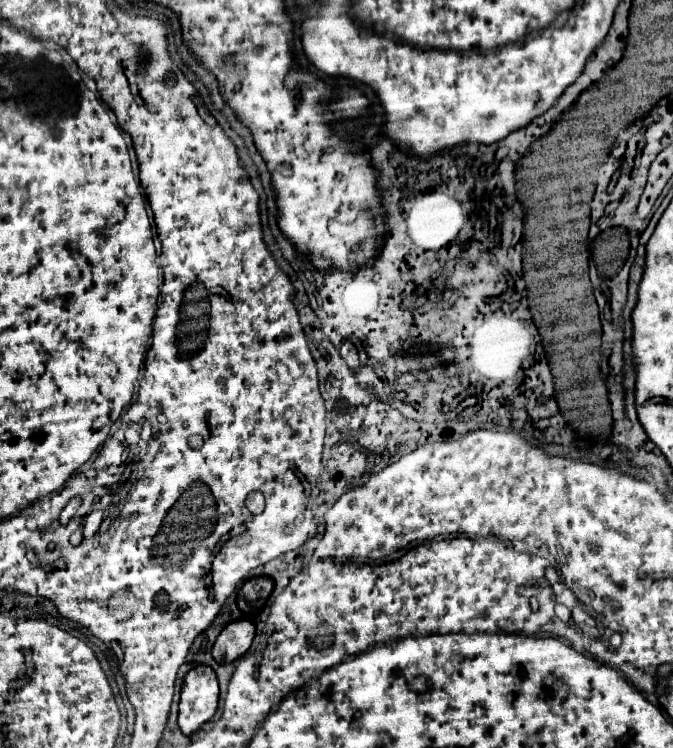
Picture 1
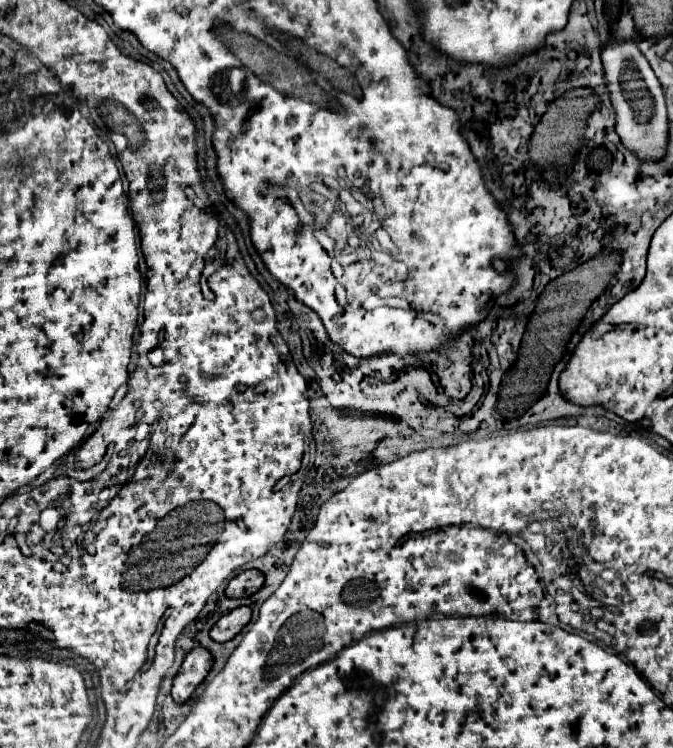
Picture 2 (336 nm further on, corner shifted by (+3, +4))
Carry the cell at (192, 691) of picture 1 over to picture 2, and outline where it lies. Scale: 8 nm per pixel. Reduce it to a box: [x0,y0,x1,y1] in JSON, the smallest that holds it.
[171,646,213,702]

